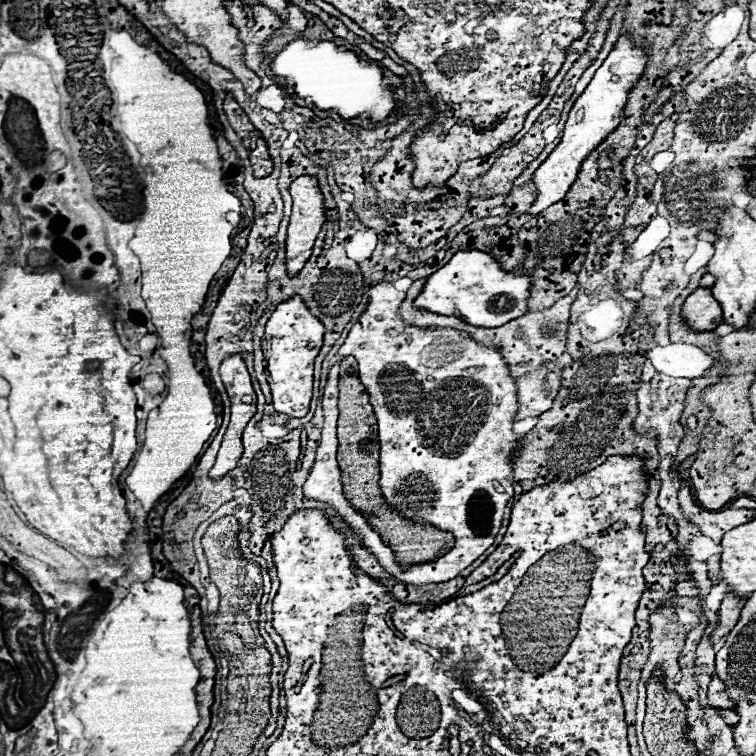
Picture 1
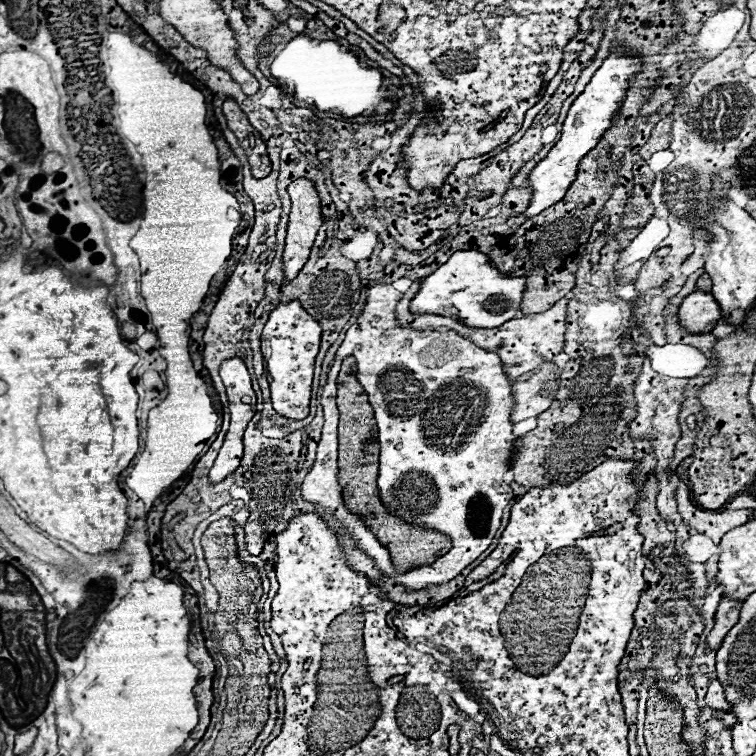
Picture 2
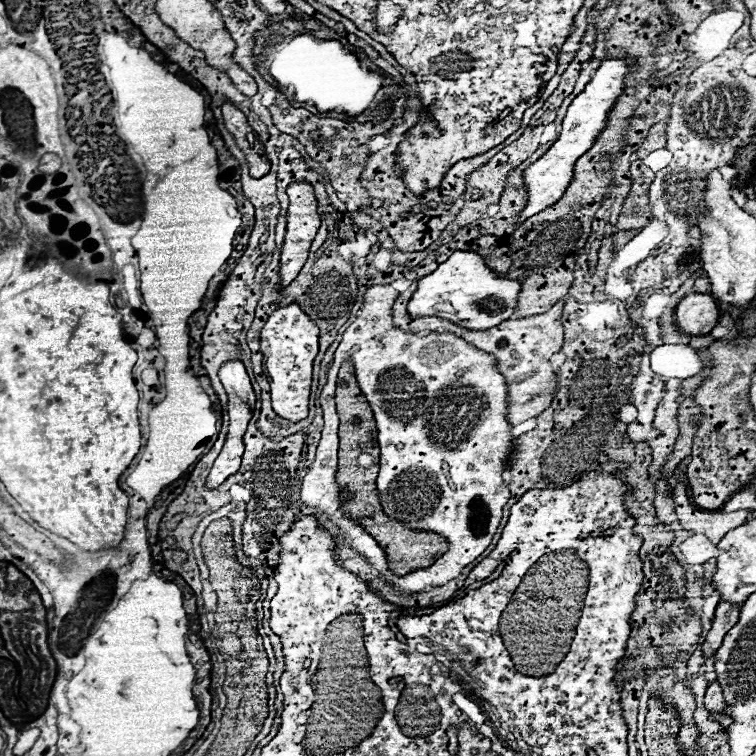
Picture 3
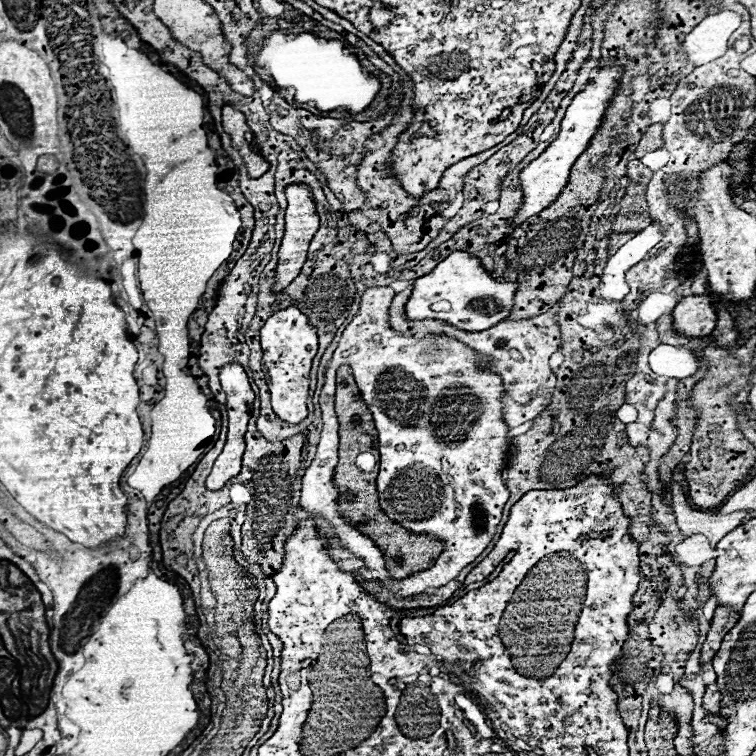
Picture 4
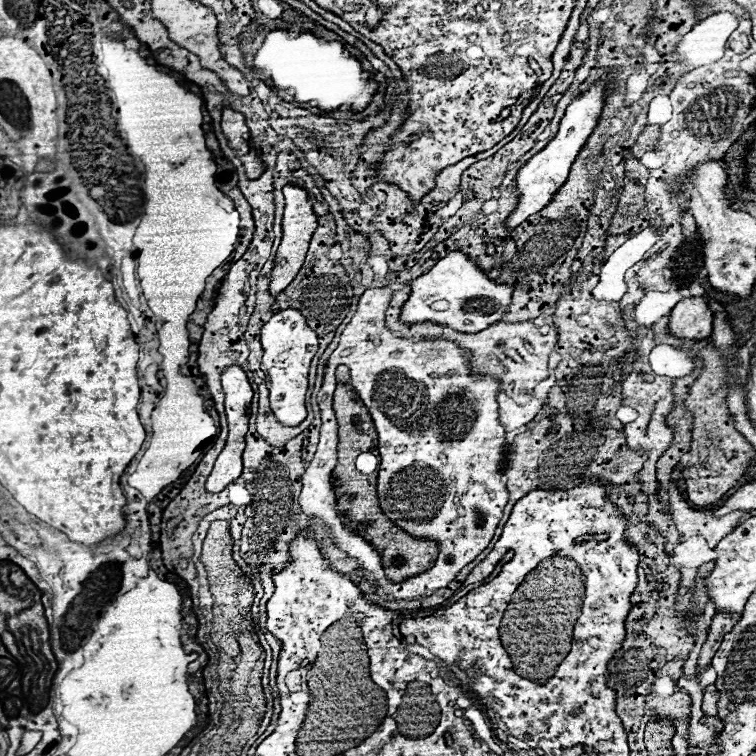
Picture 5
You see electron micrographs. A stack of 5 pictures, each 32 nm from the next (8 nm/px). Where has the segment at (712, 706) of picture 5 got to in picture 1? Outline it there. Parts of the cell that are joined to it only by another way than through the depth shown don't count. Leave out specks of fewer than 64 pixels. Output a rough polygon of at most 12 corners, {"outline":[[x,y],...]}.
{"outline":[[712,678],[708,688],[708,706],[732,708],[726,686]]}

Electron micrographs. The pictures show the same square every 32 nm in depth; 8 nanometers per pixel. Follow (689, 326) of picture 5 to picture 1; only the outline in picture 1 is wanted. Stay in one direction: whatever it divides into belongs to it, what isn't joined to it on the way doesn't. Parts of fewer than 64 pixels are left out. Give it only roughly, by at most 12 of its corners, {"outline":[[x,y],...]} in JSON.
{"outline":[[708,288],[692,292],[680,314],[692,330],[714,330],[722,308]]}

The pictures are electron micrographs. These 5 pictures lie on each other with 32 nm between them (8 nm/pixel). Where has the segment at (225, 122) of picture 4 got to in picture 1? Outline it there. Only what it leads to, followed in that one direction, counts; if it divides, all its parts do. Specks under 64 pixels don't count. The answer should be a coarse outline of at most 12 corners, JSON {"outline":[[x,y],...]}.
{"outline":[[232,96],[224,100],[230,126],[242,140],[254,132],[252,122]]}

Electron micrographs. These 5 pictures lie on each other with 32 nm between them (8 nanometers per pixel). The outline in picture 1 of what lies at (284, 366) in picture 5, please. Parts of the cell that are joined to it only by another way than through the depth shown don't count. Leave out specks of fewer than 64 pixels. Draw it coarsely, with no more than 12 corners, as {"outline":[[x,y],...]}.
{"outline":[[294,296],[262,352],[276,412],[304,418],[324,326]]}

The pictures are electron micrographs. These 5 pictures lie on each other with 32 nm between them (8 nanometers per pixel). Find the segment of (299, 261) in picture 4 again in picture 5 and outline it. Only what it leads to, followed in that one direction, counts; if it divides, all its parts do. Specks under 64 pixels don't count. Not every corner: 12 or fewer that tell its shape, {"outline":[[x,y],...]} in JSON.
{"outline":[[284,186],[282,242],[270,276],[276,298],[304,264],[316,214],[308,192]]}

